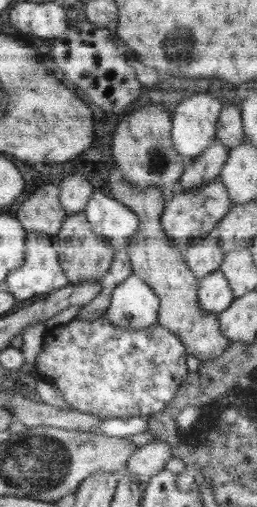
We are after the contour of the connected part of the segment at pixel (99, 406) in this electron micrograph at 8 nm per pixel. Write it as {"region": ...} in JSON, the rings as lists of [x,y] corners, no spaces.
{"region":[[[106,311],[93,321],[73,319],[47,329],[40,357],[34,366],[38,379],[63,393],[71,410],[94,414],[101,420],[149,417],[164,411],[189,373],[186,365],[188,355],[181,341],[158,323],[135,332],[117,328],[107,321]]]}

